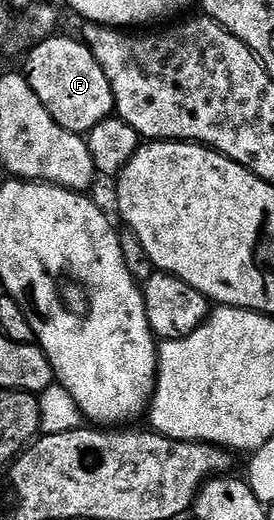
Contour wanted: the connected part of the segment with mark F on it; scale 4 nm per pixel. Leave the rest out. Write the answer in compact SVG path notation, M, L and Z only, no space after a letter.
M52 34L34 45L36 48L27 56L25 75L33 94L41 98L60 126L70 132L86 134L97 122L115 112L113 90L109 78L105 78L105 70L101 70L97 58L93 58L82 39L59 35Z

